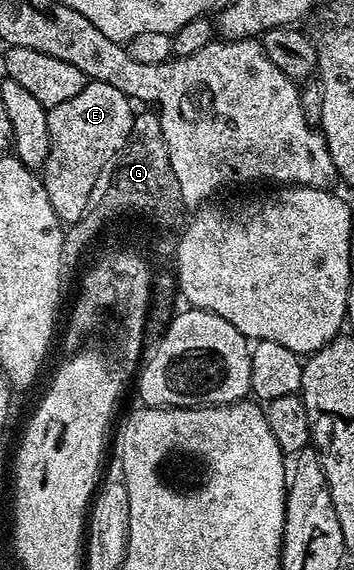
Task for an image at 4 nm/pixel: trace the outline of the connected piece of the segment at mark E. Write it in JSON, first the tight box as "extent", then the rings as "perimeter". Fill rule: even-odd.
{"extent":[39,80,135,226],"perimeter":[[[86,80],[79,95],[48,110],[47,131],[51,131],[51,151],[39,176],[45,185],[47,199],[51,199],[51,207],[55,207],[55,215],[66,226],[71,226],[82,218],[103,165],[127,143],[135,105],[131,98],[119,91],[119,87]]]}

